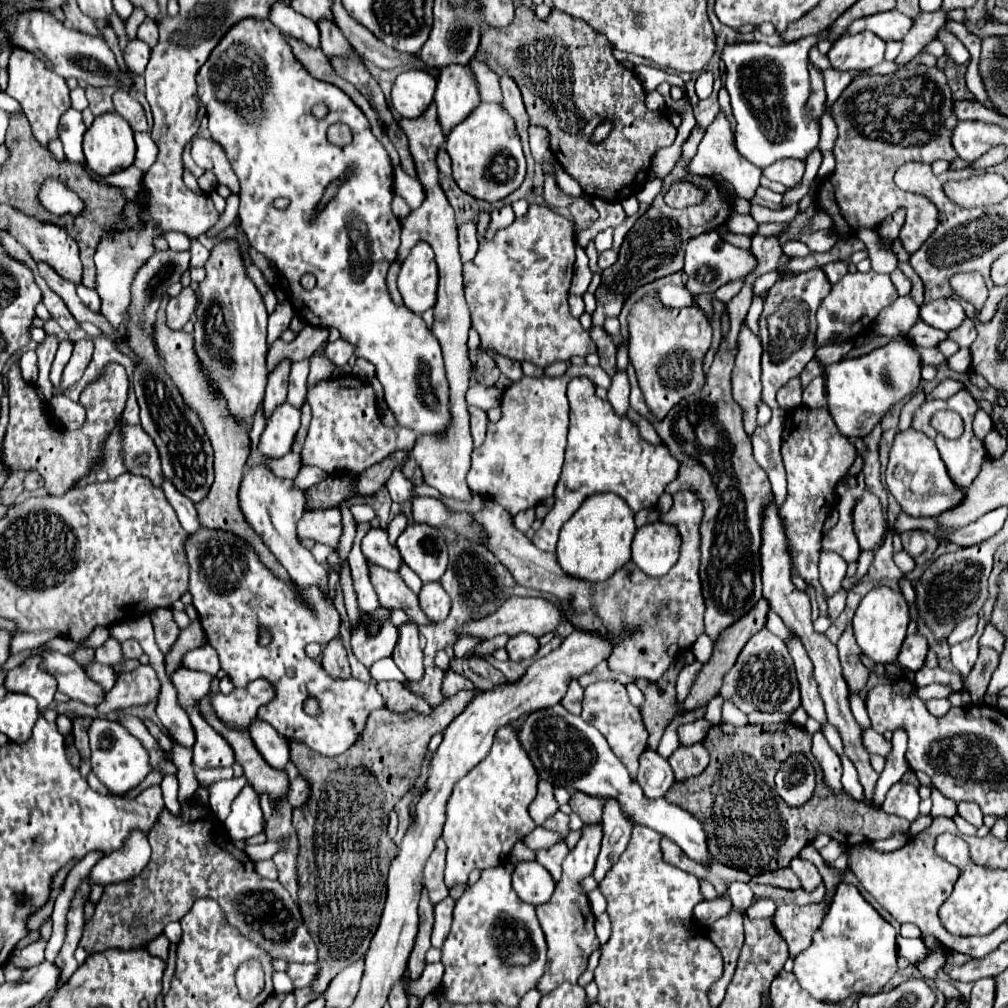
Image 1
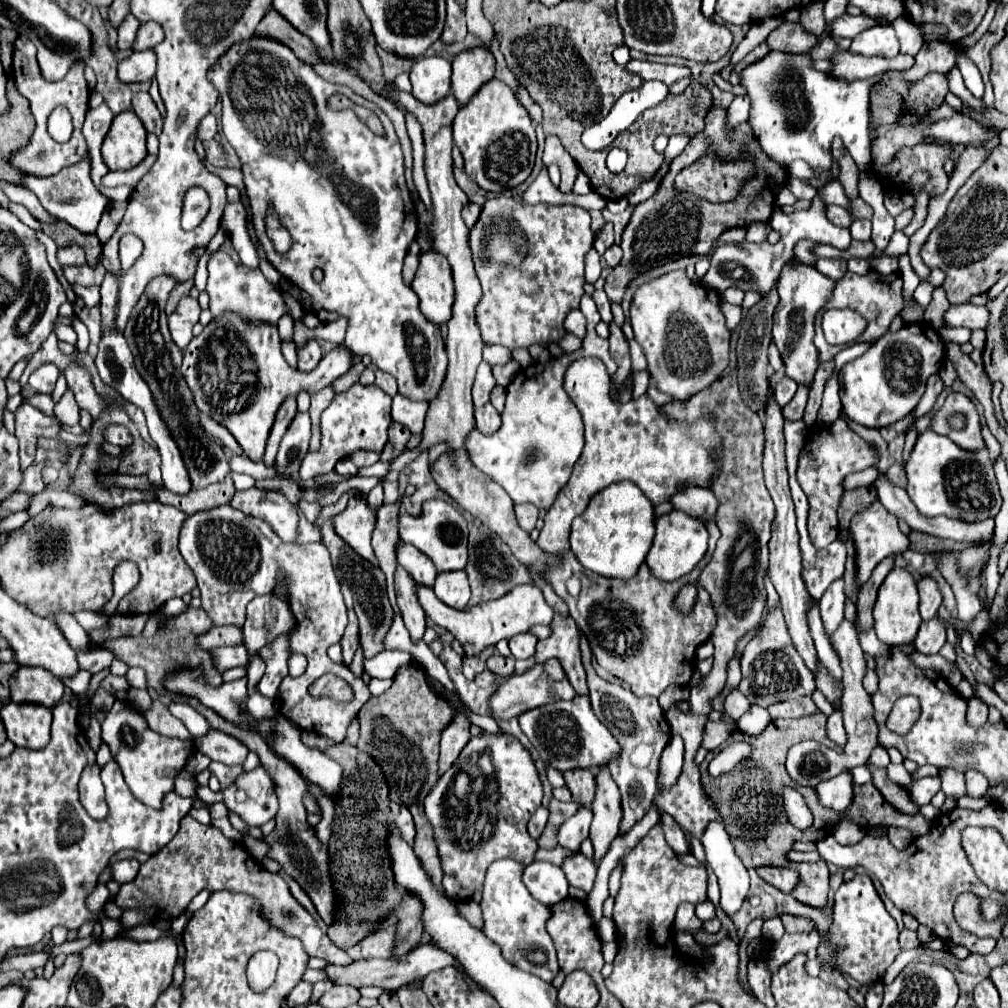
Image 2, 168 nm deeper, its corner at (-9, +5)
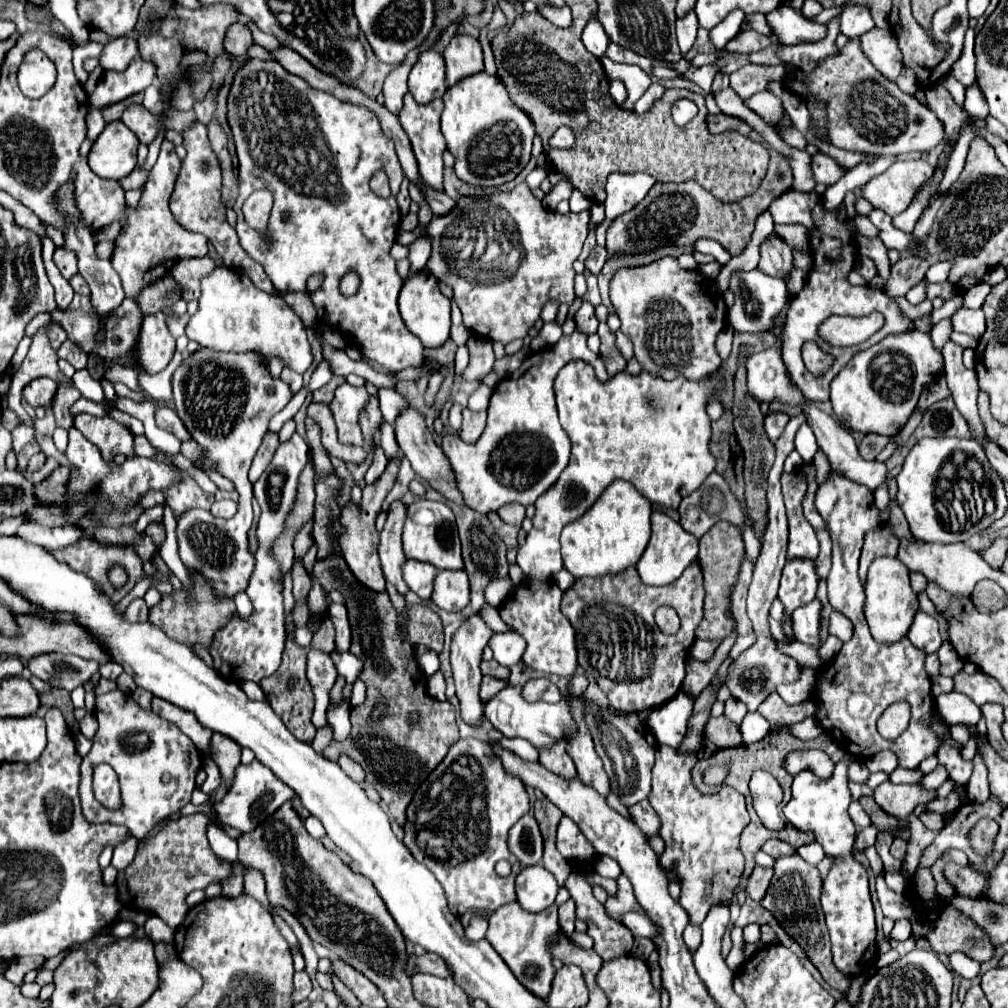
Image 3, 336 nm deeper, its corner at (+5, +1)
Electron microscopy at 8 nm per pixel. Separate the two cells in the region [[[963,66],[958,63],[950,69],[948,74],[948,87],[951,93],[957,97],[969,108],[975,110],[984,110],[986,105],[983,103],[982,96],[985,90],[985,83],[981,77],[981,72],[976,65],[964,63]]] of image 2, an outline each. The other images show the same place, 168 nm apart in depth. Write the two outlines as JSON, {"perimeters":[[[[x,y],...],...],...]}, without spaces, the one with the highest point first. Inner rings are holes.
{"perimeters":[[[[958,63],[956,67],[958,67],[957,69],[961,72],[965,87],[968,88],[976,99],[982,99],[985,83],[981,77],[981,72],[977,69],[976,65],[971,63],[964,64],[967,64],[968,66],[963,66],[961,63]]],[[[956,66],[952,67],[948,74],[948,87],[950,92],[953,94],[955,93],[955,95],[960,98],[963,104],[966,104],[966,106],[969,108],[975,108],[975,110],[984,110],[986,105],[983,103],[981,98],[976,99],[972,93],[970,93],[968,88],[965,87],[964,80],[961,77],[961,72],[957,68],[958,67]]]]}

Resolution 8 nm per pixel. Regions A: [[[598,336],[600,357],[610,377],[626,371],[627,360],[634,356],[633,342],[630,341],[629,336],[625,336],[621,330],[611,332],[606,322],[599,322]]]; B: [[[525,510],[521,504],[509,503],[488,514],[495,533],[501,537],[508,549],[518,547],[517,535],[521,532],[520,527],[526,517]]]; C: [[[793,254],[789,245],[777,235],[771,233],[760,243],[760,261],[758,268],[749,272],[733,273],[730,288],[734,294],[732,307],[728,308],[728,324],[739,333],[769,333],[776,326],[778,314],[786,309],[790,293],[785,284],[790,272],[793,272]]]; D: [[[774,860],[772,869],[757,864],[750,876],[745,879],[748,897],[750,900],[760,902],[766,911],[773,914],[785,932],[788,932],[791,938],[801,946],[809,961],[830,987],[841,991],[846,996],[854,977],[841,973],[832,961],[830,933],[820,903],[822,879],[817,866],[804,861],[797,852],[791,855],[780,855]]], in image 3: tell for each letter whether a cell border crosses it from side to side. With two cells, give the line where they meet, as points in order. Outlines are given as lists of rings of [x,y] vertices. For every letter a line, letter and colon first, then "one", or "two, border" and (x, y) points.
A: two, border (616, 332), (616, 347), (626, 360)
B: two, border (496, 511), (505, 522), (519, 527)
C: two, border (757, 268), (768, 274), (780, 276), (784, 280)
D: two, border (772, 868), (772, 877), (760, 902)

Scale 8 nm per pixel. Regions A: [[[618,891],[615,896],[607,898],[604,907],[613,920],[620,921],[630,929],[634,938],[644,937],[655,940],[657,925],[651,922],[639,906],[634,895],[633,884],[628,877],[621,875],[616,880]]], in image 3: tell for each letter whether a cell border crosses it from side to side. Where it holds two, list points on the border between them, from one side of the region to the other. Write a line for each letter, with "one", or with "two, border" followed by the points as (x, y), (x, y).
A: two, border (643, 914), (635, 910), (628, 910), (620, 920)

